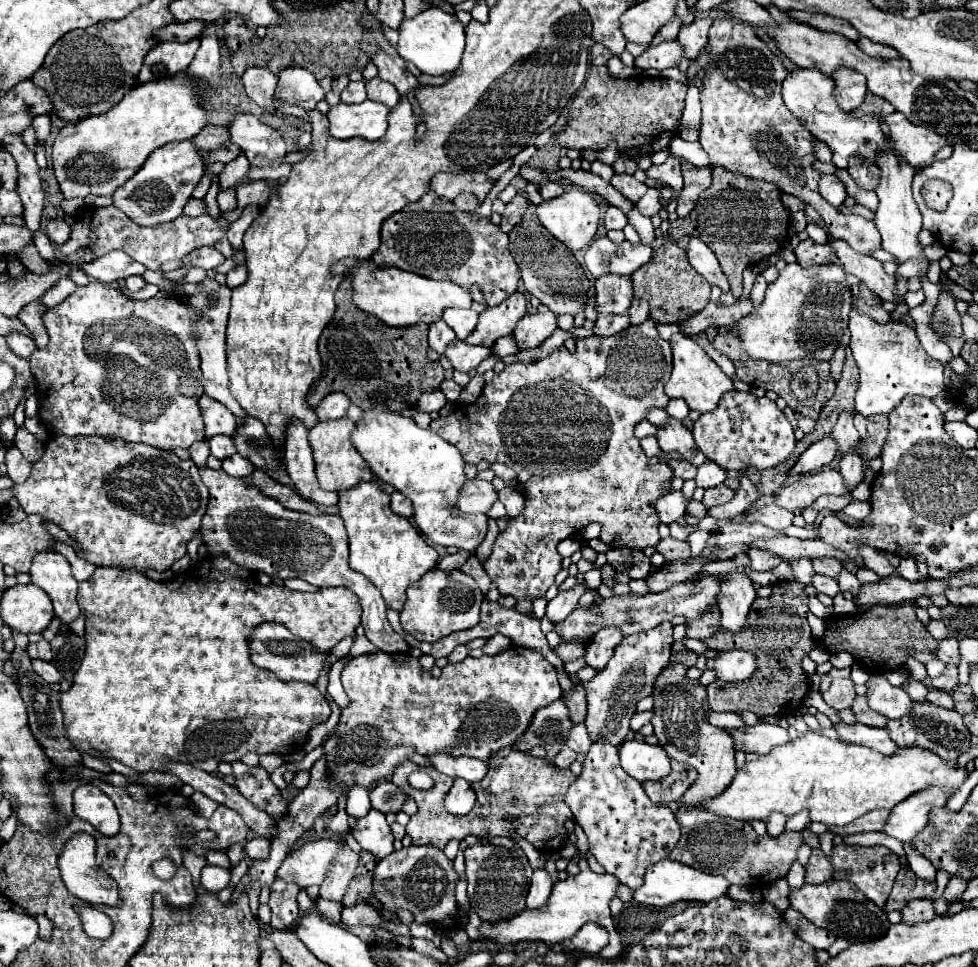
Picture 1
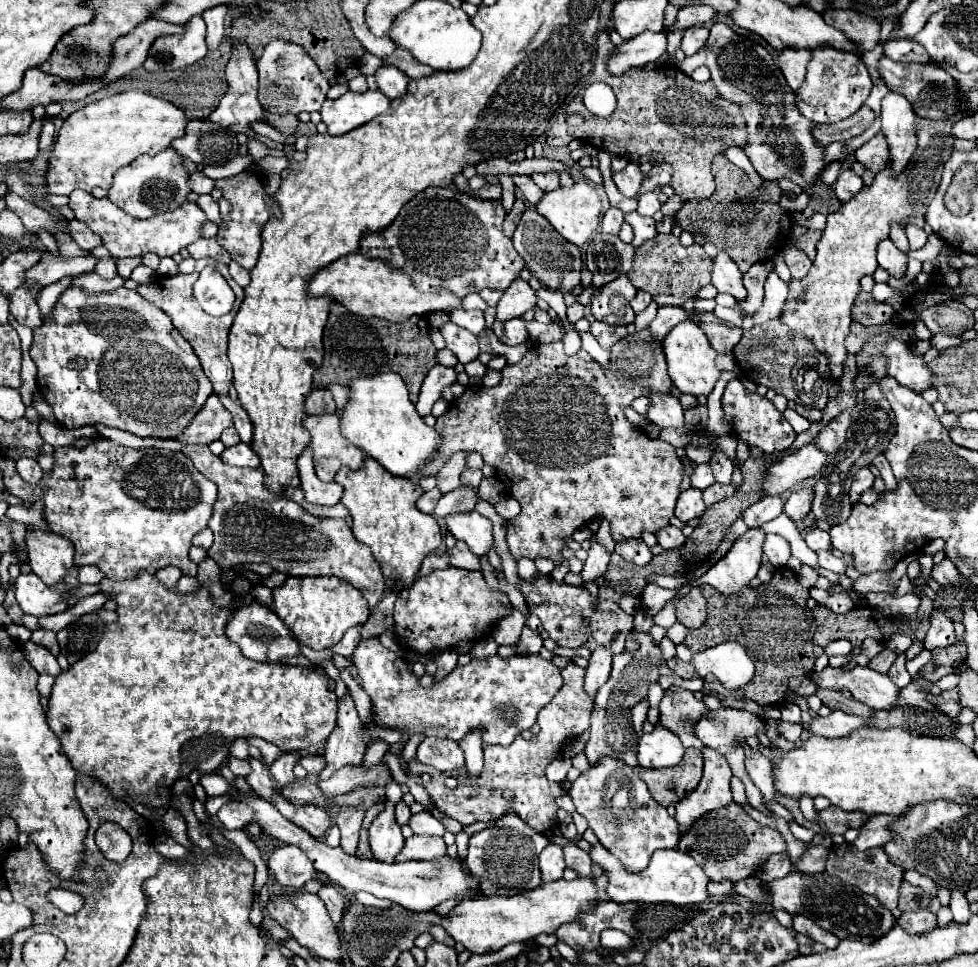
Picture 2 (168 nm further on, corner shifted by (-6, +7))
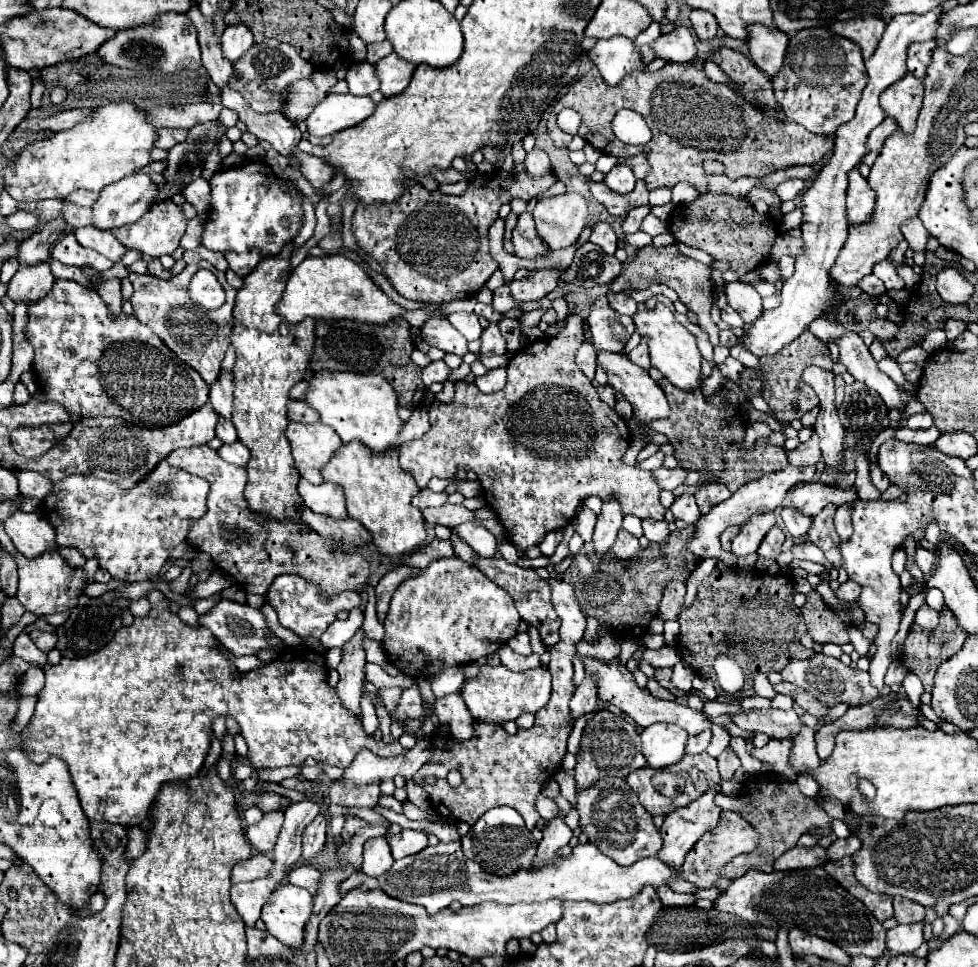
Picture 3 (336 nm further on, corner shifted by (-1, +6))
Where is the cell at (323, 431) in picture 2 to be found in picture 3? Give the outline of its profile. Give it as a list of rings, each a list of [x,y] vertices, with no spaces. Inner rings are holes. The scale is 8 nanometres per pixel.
[[[290,422],[286,428],[286,436],[290,440],[292,456],[296,460],[300,476],[312,484],[322,484],[322,468],[328,464],[332,454],[344,444],[340,436],[322,422]]]

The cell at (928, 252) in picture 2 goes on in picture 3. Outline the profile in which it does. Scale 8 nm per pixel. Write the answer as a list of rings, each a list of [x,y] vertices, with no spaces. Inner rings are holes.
[[[914,218],[910,222],[906,222],[906,226],[902,226],[902,234],[908,240],[910,248],[914,250],[914,262],[918,266],[924,264],[924,256],[926,256],[926,242],[930,238],[928,230],[922,226],[920,218]]]

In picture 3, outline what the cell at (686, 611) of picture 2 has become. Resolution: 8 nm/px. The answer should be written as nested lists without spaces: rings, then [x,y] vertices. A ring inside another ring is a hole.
[[[672,580],[666,586],[666,592],[664,592],[662,600],[660,600],[658,616],[662,620],[676,620],[680,616],[682,606],[684,606],[684,596],[686,596],[686,584]]]

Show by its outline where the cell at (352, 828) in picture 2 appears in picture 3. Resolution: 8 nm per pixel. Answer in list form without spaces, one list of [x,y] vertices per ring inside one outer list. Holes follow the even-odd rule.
[[[332,786],[328,790],[330,818],[348,816],[348,808],[374,808],[378,804],[378,796],[378,786],[366,786],[366,790],[346,790],[342,786]]]

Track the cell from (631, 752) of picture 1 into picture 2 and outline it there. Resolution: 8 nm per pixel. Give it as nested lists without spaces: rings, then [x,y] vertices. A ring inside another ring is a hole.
[[[655,725],[651,733],[645,733],[639,739],[639,767],[649,767],[649,769],[661,769],[661,767],[671,767],[681,761],[685,753],[685,747],[681,745],[679,737],[661,727]]]

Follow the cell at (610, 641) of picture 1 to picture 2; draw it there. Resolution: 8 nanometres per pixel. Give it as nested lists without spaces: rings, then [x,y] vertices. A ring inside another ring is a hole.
[[[603,647],[603,649],[595,649],[593,655],[591,655],[591,659],[589,659],[589,667],[587,667],[583,689],[587,689],[587,695],[591,699],[595,699],[597,689],[609,679],[611,657],[613,657],[613,653]]]

